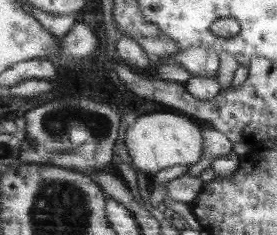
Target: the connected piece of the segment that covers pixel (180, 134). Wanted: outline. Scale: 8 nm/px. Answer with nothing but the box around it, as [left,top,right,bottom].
[126,112,206,178]

